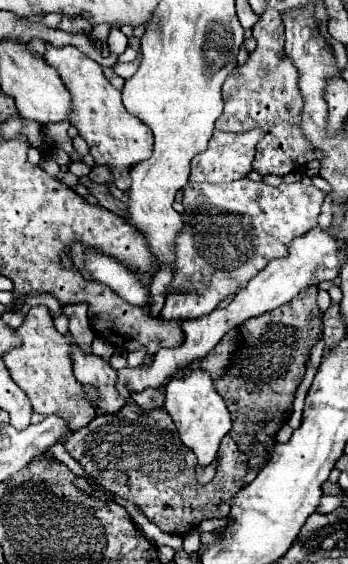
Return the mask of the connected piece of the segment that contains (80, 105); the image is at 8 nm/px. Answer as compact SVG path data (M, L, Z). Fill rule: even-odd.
M45 43L45 55L43 59L57 69L63 83L73 95L73 101L77 103L77 113L71 113L69 121L79 129L79 135L89 143L91 155L97 165L109 165L113 169L113 183L125 191L131 185L131 179L127 177L127 171L131 165L147 159L151 155L153 137L147 125L143 125L137 117L127 113L127 109L121 103L121 91L115 89L105 73L103 67L89 59L85 53L75 49L73 45L65 47L53 47L51 43Z

